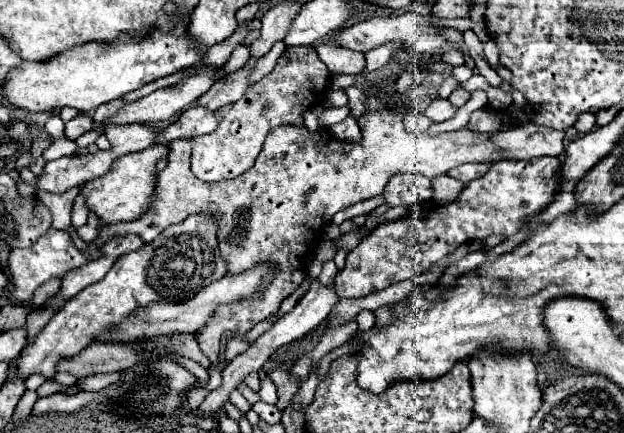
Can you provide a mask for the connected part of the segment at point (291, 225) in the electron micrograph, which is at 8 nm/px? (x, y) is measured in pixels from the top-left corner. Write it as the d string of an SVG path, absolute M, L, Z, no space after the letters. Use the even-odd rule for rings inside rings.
M385 110L365 114L361 118L361 130L363 140L341 142L331 138L325 128L311 132L307 126L277 126L265 138L255 166L237 178L221 182L201 182L191 172L191 141L173 140L169 144L169 164L159 174L167 176L167 180L157 182L155 198L149 204L149 210L145 210L145 214L133 222L103 224L101 236L95 240L97 248L101 248L113 236L127 234L137 234L143 238L143 242L153 242L165 230L165 226L183 222L191 214L213 214L213 218L217 214L217 240L229 276L241 274L263 262L279 266L281 272L273 276L267 288L251 298L219 306L213 318L195 332L201 352L211 360L211 364L219 364L219 338L223 332L249 332L255 324L275 314L281 302L303 282L307 274L307 257L312 251L309 248L312 243L305 242L313 240L311 238L315 236L320 237L321 233L318 232L323 230L322 226L329 224L345 206L381 194L393 174L417 172L433 180L439 174L447 174L447 170L453 166L467 162L489 162L489 158L493 158L493 150L501 150L501 154L505 154L501 160L531 160L539 156L559 156L565 152L565 132L535 126L533 122L527 122L527 126L517 126L515 130L507 130L501 134L501 138L497 138L497 142L489 142L489 138L481 138L481 134L469 134L465 128L441 136L429 136L427 132L407 134L405 116Z

